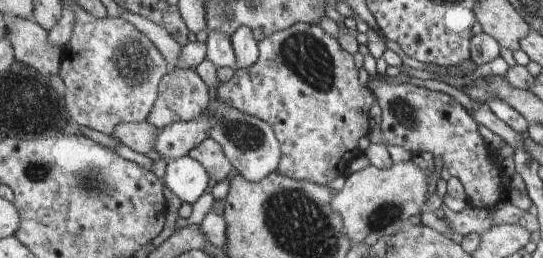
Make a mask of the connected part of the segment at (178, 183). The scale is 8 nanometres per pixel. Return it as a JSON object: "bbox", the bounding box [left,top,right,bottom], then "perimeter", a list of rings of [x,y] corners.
{"bbox":[163,155,210,204],"perimeter":[[[190,155],[168,162],[163,178],[172,193],[192,204],[204,195],[210,183],[207,169]]]}

